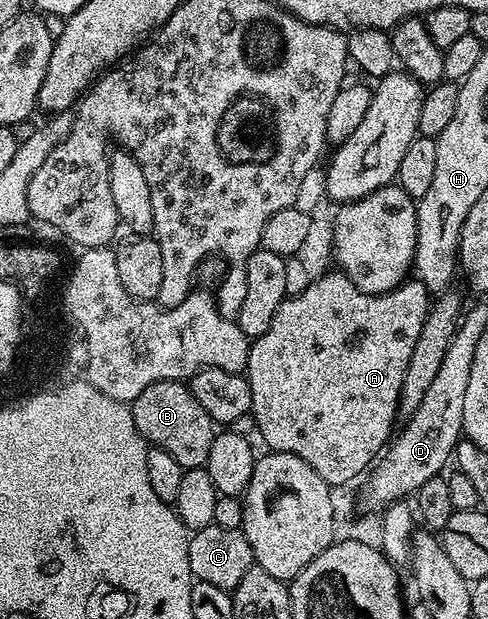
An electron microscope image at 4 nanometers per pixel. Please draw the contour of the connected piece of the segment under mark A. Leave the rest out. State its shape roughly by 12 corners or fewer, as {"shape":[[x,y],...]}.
{"shape":[[337,270],[253,337],[257,435],[331,486],[391,443],[428,293]]}

